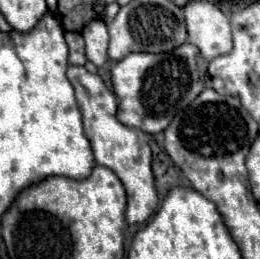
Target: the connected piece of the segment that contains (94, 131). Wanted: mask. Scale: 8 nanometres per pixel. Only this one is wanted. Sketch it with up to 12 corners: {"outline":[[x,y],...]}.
{"outline":[[69,66],[95,162],[127,190],[127,222],[159,202],[151,148],[117,120],[119,102],[99,74]]}

